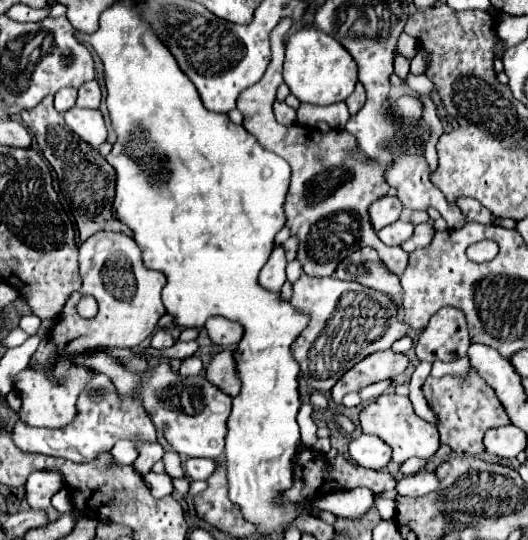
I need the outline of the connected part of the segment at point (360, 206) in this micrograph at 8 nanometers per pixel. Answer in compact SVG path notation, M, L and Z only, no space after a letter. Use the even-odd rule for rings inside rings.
M291 18L281 20L273 32L271 32L271 62L265 72L265 76L253 86L241 92L237 100L237 108L241 110L243 126L259 140L259 144L283 160L289 162L293 174L291 174L291 190L285 200L285 214L287 214L287 226L291 228L291 234L299 236L299 252L297 260L303 266L305 274L311 276L331 276L337 268L337 264L349 256L349 252L355 252L357 248L371 246L379 252L381 260L389 270L393 270L397 276L401 276L407 268L409 254L401 250L399 246L391 248L385 246L377 234L373 232L369 224L367 208L383 198L389 190L389 184L385 182L385 168L379 162L363 156L357 152L357 158L349 154L357 146L355 138L347 130L331 130L327 134L319 134L313 128L303 126L283 126L275 120L273 114L273 102L277 86L283 82L283 36L291 30L295 22ZM337 214L355 214L357 218L331 218Z

